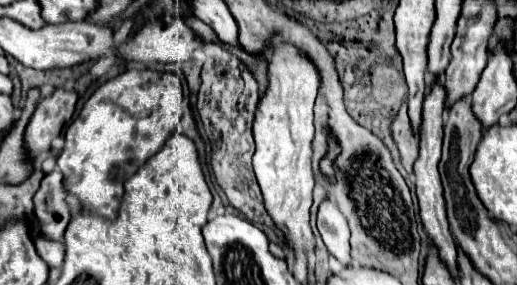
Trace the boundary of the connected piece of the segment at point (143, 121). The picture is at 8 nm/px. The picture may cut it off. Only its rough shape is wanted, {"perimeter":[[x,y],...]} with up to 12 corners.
{"perimeter":[[172,72],[104,82],[58,158],[80,208],[114,218],[122,182],[180,116]]}

